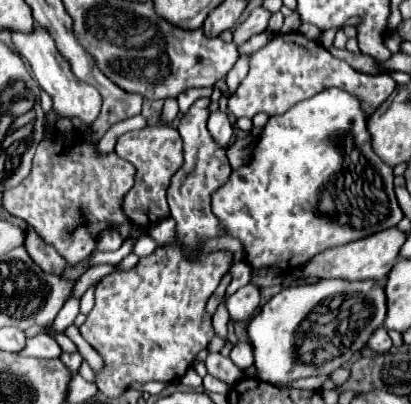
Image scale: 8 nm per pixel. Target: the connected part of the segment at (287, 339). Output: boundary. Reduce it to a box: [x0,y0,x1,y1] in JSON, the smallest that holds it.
[248,280,386,384]

